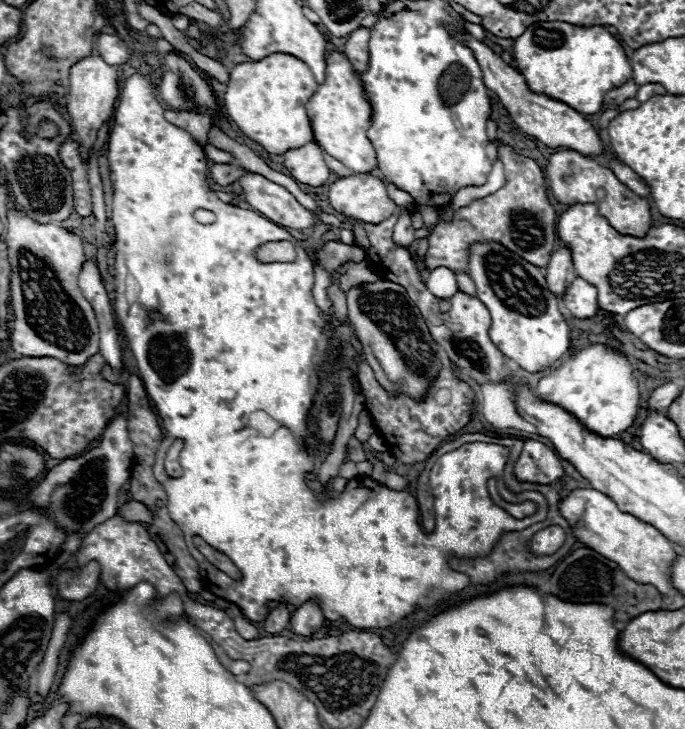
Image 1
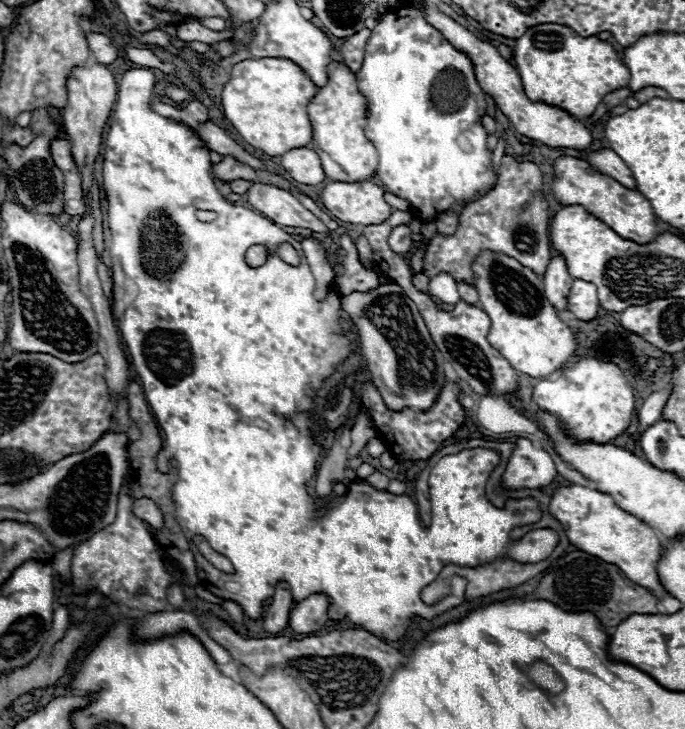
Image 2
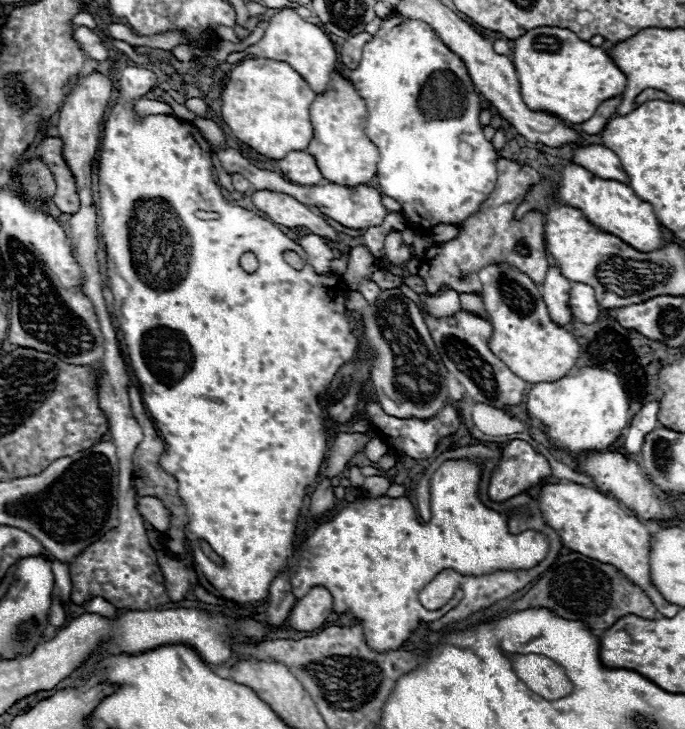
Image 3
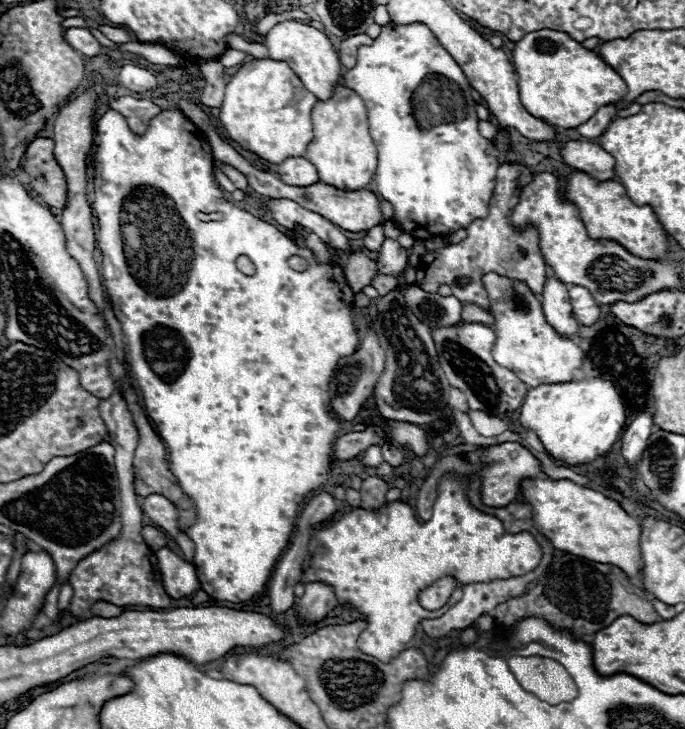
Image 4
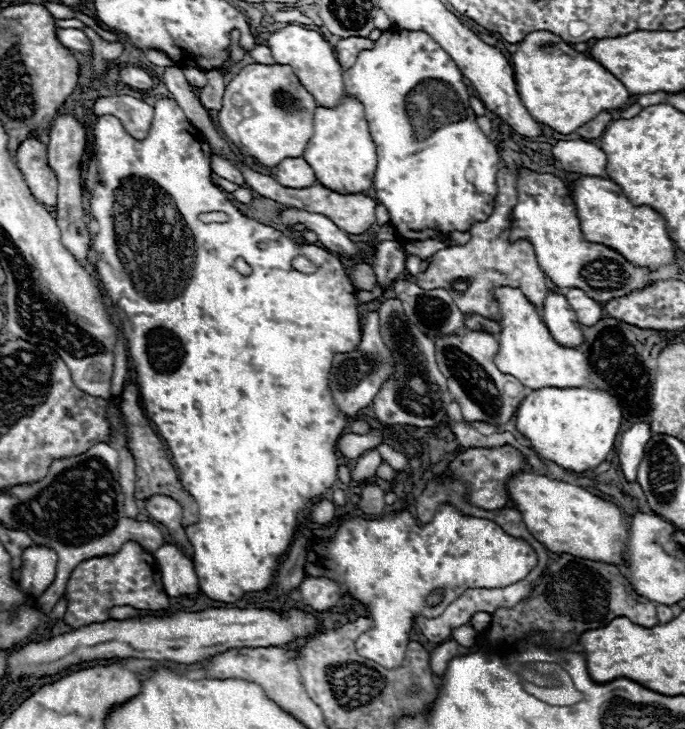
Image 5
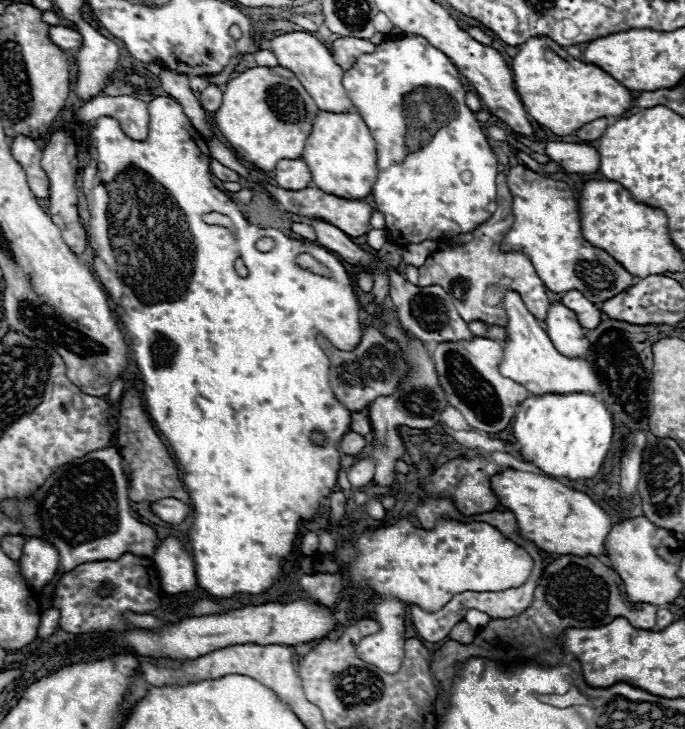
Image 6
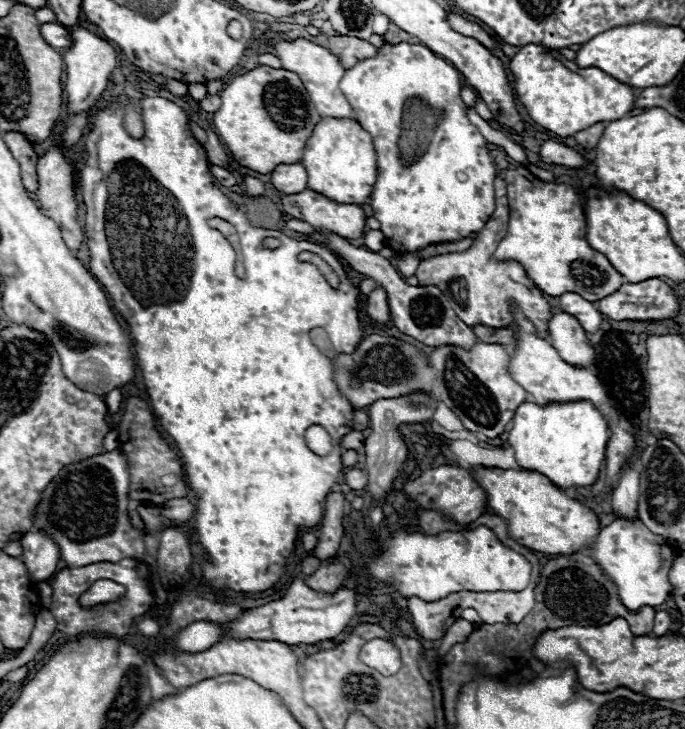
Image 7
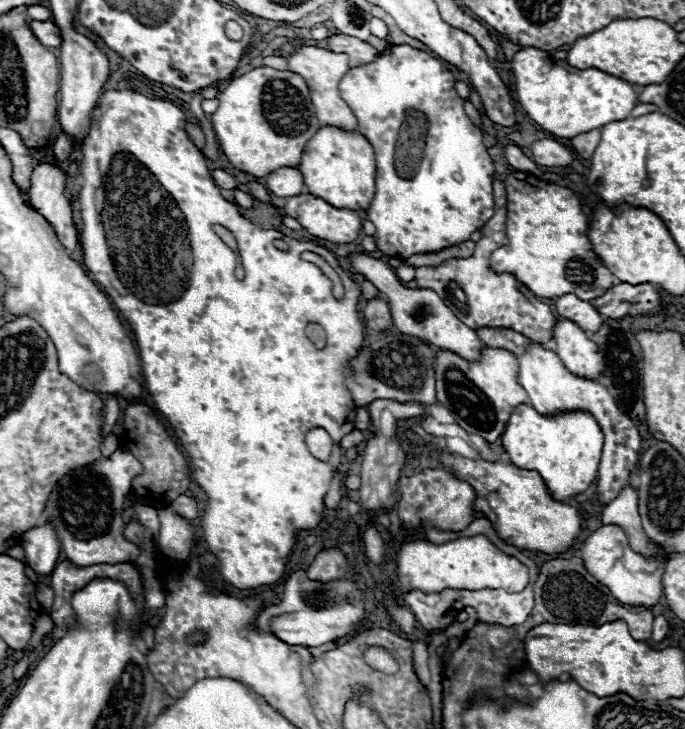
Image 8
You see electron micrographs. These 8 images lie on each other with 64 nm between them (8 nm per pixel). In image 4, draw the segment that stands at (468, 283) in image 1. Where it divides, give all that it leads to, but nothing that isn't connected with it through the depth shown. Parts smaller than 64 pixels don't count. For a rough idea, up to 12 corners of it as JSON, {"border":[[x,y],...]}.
{"border":[[476,304],[462,308],[464,322],[478,322],[484,326],[494,324],[492,314]]}

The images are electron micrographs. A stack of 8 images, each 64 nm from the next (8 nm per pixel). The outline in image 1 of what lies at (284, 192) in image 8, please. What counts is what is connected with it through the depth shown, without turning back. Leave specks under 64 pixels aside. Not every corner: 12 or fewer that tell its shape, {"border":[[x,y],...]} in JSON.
{"border":[[316,142],[284,154],[300,184],[322,186],[330,170]]}

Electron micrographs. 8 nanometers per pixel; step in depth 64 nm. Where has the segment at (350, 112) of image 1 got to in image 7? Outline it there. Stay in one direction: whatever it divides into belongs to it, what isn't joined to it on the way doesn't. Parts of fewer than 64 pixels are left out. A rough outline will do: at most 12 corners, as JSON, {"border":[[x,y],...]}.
{"border":[[324,118],[302,164],[308,188],[364,206],[376,182],[372,136]]}

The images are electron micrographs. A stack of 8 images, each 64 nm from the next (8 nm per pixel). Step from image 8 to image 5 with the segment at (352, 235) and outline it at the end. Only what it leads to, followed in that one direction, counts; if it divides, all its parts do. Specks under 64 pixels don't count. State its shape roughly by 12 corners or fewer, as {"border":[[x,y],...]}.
{"border":[[242,164],[246,184],[278,204],[328,216],[348,234],[374,228],[376,200],[320,186],[284,188]]}

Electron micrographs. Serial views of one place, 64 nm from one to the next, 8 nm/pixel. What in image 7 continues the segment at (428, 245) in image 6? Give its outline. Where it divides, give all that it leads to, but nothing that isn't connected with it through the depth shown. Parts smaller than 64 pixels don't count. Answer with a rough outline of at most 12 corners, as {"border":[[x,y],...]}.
{"border":[[418,252],[400,254],[396,268],[404,278],[414,276]]}

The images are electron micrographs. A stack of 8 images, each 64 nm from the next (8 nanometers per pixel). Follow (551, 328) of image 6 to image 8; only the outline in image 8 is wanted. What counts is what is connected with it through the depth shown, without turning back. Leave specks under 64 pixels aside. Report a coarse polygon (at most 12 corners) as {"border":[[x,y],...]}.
{"border":[[574,322],[554,326],[556,354],[574,376],[606,374],[598,346]]}

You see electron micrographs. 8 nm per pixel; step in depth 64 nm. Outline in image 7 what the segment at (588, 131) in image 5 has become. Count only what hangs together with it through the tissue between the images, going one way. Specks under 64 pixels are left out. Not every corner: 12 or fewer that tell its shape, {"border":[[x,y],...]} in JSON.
{"border":[[604,122],[576,132],[574,140],[586,152],[598,144]]}

